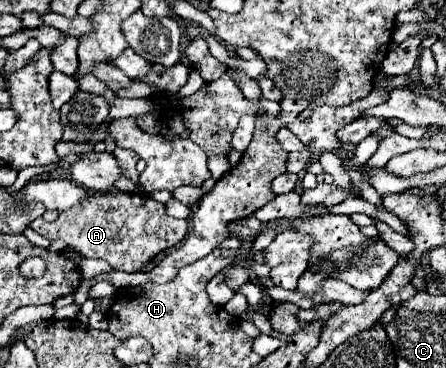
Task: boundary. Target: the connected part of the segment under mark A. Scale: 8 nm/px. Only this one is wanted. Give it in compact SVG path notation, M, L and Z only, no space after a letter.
M108 190L106 194L94 194L86 206L76 206L70 214L60 214L54 222L36 218L30 228L44 238L64 240L68 248L78 252L82 258L100 258L114 270L138 272L158 252L184 240L188 232L188 220L172 218L166 214L166 204L156 202L152 196L142 192L120 192Z

